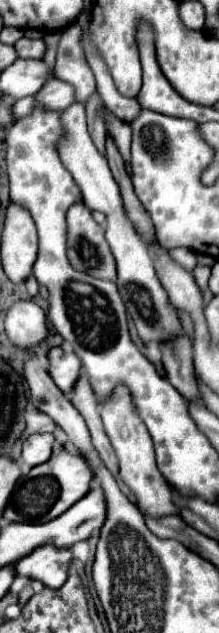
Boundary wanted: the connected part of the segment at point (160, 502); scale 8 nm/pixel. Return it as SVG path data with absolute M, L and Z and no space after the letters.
M119 385L119 389L115 389L115 397L111 397L111 401L103 403L101 417L103 417L105 431L107 431L107 435L109 435L111 443L113 443L113 449L115 449L115 453L119 457L121 479L135 493L139 509L143 513L151 515L151 517L179 515L177 507L173 505L171 487L167 485L165 477L157 469L153 441L151 441L151 437L149 437L147 427L143 425L143 421L139 421L139 415L135 413L135 405L131 405L131 395L127 393L125 385Z

